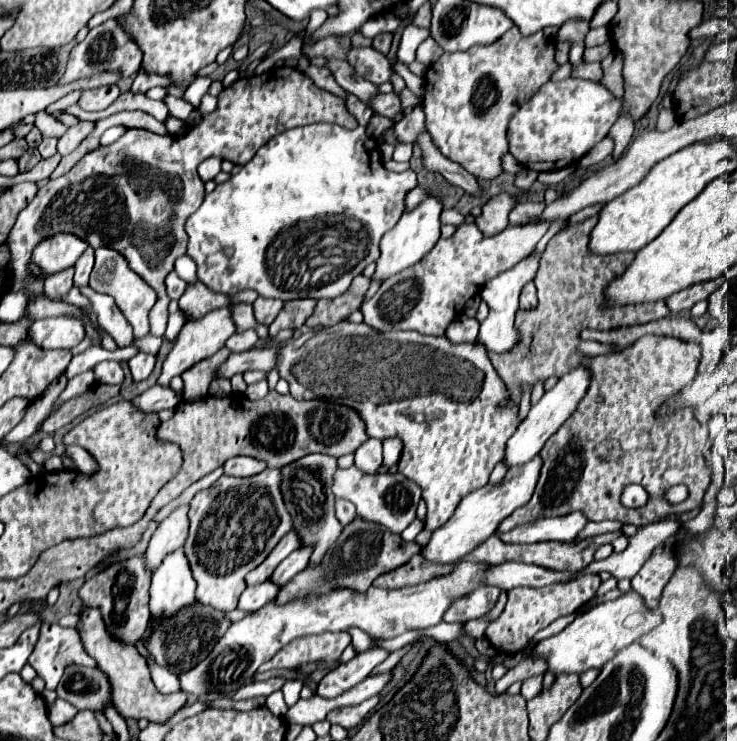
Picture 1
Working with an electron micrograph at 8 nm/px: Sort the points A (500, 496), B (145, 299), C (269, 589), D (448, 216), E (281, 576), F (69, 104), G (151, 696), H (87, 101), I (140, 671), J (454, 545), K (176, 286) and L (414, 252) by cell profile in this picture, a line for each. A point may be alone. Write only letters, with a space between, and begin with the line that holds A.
A J
B
C
D
E
F
G I
H
K
L

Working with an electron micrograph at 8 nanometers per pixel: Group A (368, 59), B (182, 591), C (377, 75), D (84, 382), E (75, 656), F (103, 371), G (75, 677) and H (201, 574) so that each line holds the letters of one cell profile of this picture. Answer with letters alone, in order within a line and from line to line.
A C
B
D
E
F
G
H

